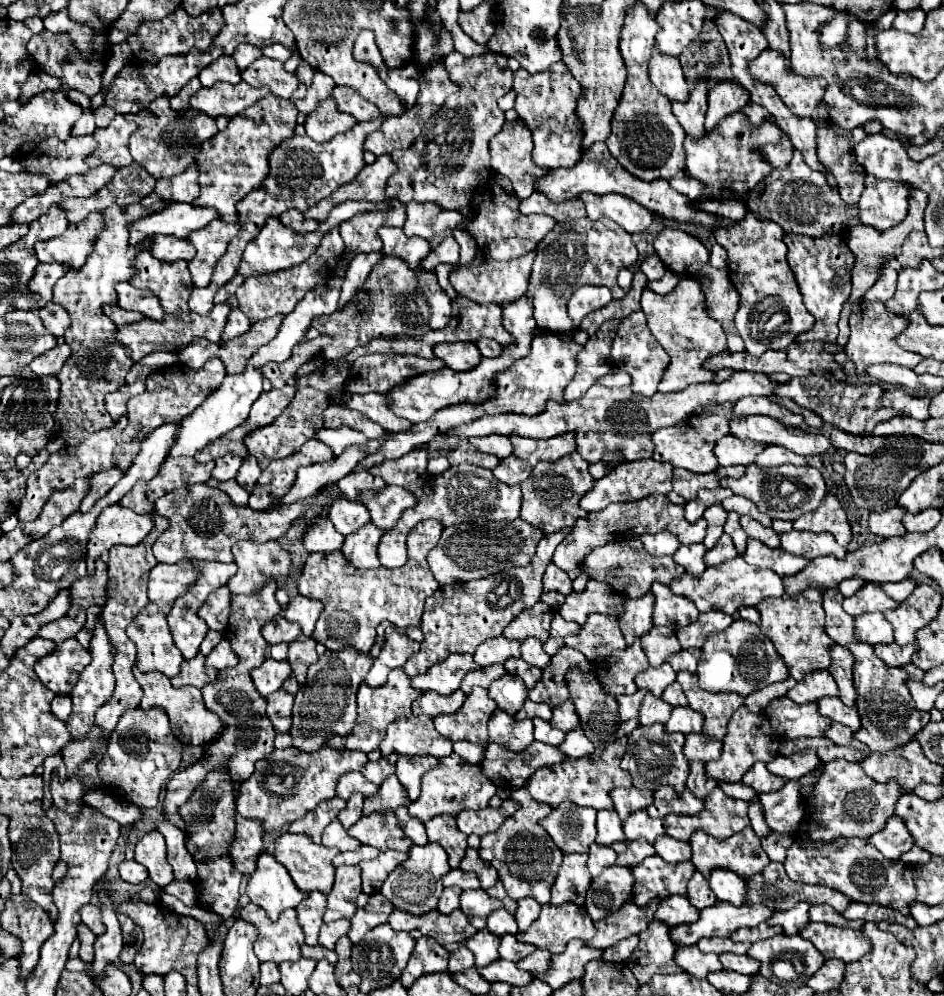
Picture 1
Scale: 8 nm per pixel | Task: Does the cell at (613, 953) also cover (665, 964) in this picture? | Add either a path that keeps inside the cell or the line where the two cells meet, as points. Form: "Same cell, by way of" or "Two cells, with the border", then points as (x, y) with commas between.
Two cells, with the border (626, 963), (626, 961), (629, 960), (629, 958), (631, 957), (631, 954), (634, 954), (635, 948), (637, 948), (638, 946), (640, 940), (639, 935)

